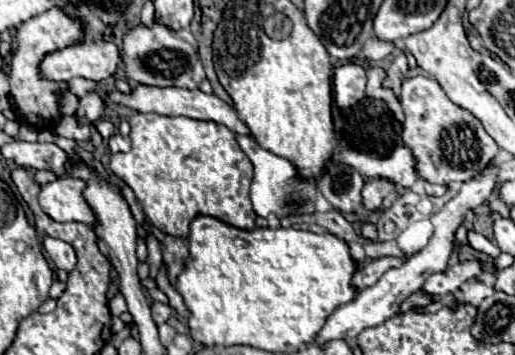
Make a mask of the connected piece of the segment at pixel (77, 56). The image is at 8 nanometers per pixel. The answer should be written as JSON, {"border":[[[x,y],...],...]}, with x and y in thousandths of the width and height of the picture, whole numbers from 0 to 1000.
{"border":[[[144,118],[109,146],[85,152],[78,214],[105,231],[128,231],[140,214],[202,225],[221,214],[233,180],[233,146],[217,118]]]}

